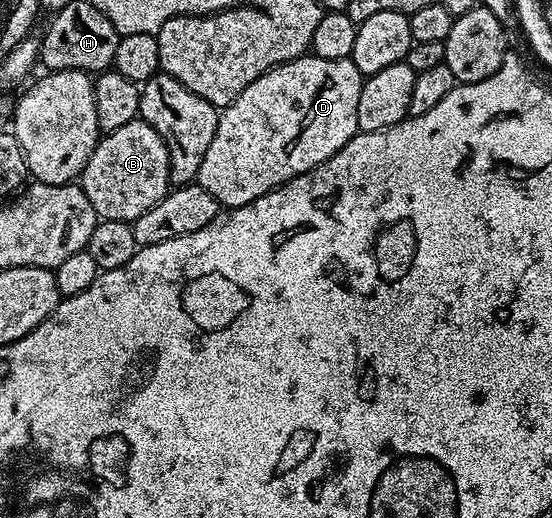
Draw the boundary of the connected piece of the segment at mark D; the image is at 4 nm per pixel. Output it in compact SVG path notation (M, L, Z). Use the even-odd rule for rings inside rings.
M302 56L290 62L284 62L282 66L271 68L263 76L259 76L259 80L247 84L247 88L243 88L241 95L230 106L226 106L220 111L215 136L207 148L207 156L203 156L203 164L199 164L199 172L195 179L196 185L201 186L207 192L211 192L211 196L215 196L215 200L222 207L232 208L251 204L251 200L279 188L287 180L291 180L300 174L306 174L308 170L314 170L319 164L323 164L331 156L335 156L335 152L339 152L339 148L343 148L343 144L347 144L358 134L357 117L359 116L359 92L362 81L363 76L359 72L359 68L355 68L352 58L323 60L312 56Z

